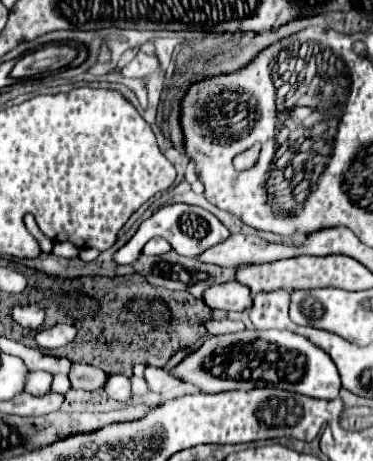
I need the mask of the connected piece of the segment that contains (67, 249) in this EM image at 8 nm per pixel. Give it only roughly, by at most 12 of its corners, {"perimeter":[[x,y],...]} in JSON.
{"perimeter":[[55,243],[57,257],[79,257],[79,249],[71,243]]}

